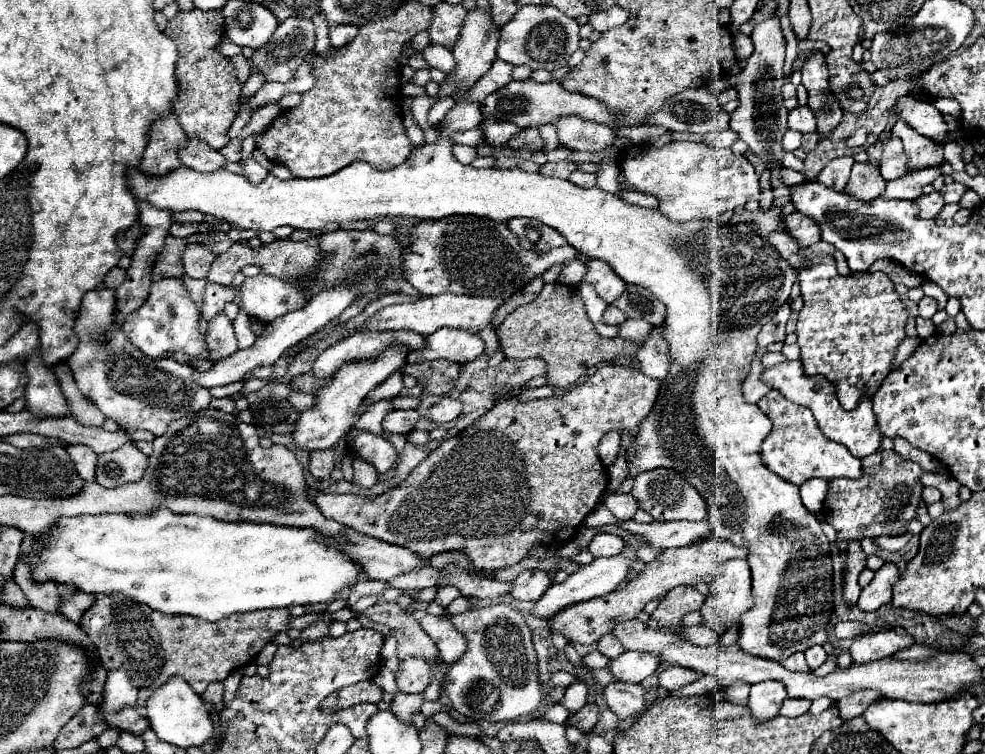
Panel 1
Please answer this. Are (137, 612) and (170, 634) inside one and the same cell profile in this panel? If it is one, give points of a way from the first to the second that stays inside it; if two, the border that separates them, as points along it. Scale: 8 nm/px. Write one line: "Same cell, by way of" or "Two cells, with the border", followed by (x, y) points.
Two cells, with the border (145, 688), (153, 684), (153, 681), (160, 675), (160, 670), (165, 666), (166, 661), (159, 634), (151, 623), (151, 613), (154, 610)

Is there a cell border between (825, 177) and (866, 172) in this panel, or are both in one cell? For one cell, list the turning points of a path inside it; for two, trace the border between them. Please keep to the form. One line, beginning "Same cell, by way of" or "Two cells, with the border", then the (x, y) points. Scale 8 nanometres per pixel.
Two cells, with the border (843, 192), (843, 189), (845, 188), (847, 181), (849, 180), (850, 172), (854, 163)

